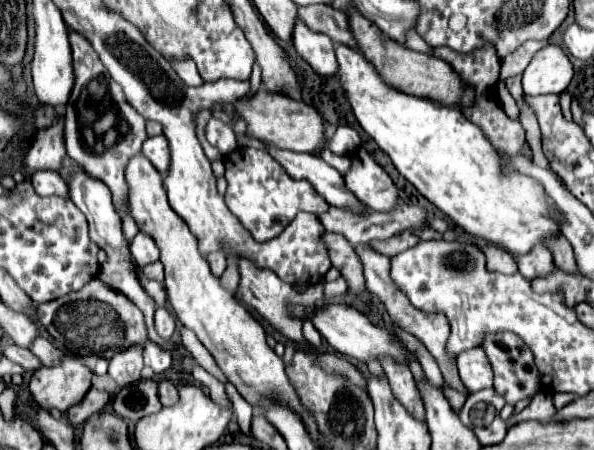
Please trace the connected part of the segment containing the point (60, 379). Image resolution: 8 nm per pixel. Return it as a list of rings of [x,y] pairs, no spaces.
[[[66,356],[62,360],[62,364],[56,368],[36,370],[28,382],[28,392],[38,408],[42,408],[42,410],[58,408],[60,412],[66,412],[70,406],[78,404],[84,398],[84,394],[90,390],[90,378],[92,378],[92,372],[86,366],[82,366],[78,360]]]

